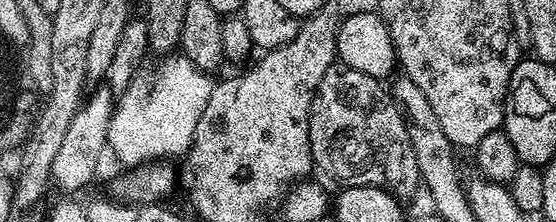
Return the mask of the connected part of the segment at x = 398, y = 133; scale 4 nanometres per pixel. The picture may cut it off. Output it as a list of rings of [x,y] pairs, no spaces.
[[[334,64],[319,80],[319,88],[309,110],[309,139],[313,161],[318,171],[338,178],[345,186],[381,186],[399,200],[413,198],[422,185],[419,164],[412,150],[408,126],[402,110],[394,101],[392,93],[385,90],[380,81],[350,66]]]

